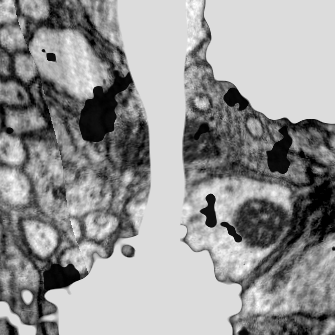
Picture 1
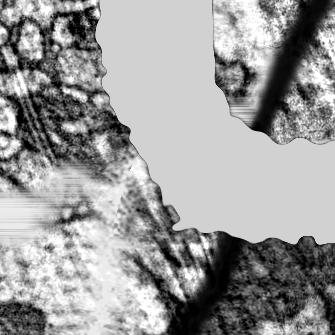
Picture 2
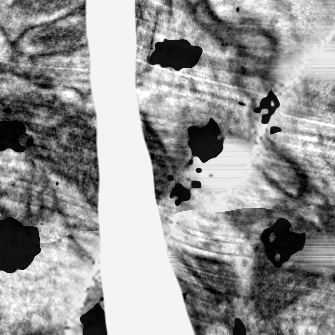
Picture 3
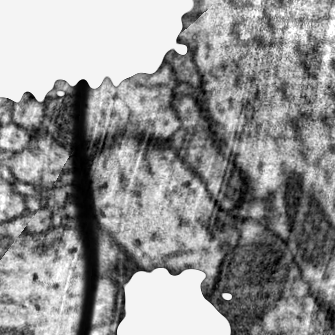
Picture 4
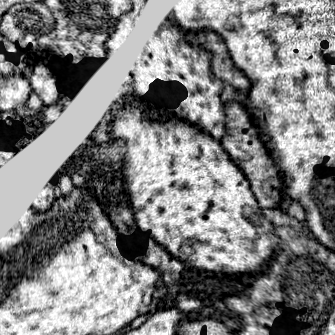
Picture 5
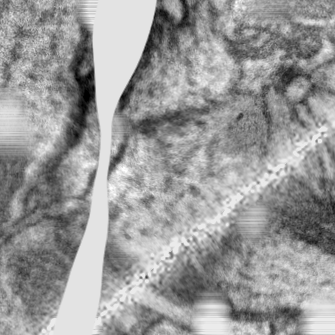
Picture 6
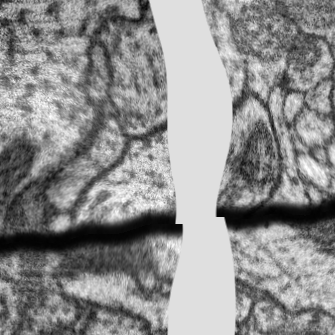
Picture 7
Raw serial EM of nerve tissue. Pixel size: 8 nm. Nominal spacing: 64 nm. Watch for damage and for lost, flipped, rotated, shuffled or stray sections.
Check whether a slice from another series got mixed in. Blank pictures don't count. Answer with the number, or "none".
1

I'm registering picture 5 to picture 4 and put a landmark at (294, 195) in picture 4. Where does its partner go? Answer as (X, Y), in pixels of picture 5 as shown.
(327, 200)

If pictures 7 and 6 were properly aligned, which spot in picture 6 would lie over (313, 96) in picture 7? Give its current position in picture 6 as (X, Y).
(324, 79)

